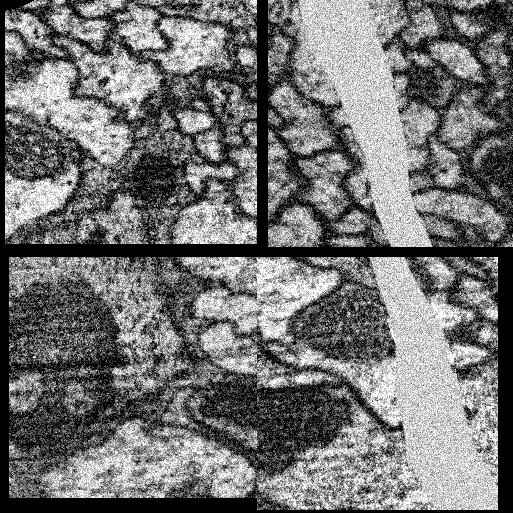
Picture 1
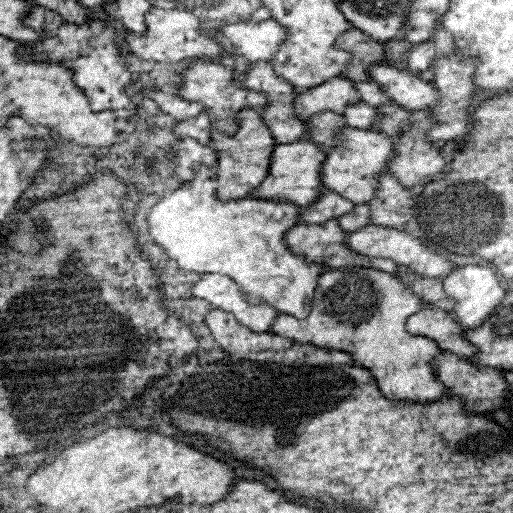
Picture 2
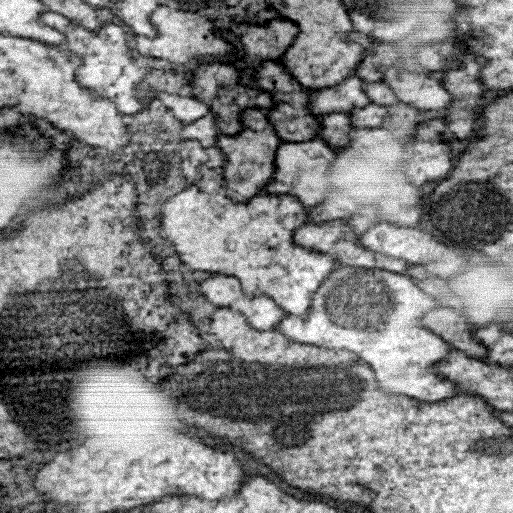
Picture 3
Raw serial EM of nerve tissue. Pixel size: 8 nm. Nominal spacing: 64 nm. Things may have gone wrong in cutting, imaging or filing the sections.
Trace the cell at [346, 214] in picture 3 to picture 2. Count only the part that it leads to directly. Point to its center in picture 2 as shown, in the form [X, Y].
[331, 206]

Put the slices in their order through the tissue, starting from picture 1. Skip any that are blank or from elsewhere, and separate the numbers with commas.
1, 3, 2

